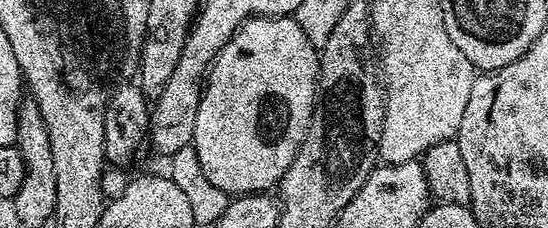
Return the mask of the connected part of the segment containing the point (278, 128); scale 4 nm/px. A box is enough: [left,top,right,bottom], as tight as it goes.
[192,16,319,195]

